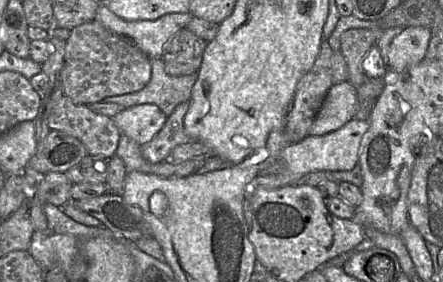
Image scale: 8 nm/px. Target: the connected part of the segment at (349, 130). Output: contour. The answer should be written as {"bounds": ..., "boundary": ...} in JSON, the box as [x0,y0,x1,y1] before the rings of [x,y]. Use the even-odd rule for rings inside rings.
{"bounds":[254,119,368,189],"boundary":[[[352,119],[338,130],[321,136],[309,135],[298,143],[287,145],[280,154],[280,158],[286,163],[286,169],[273,175],[258,175],[254,179],[254,187],[278,189],[294,185],[301,176],[307,173],[320,170],[352,170],[358,164],[361,141],[368,128],[368,120]]]}

